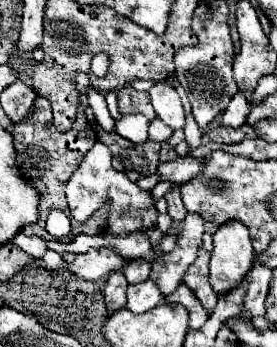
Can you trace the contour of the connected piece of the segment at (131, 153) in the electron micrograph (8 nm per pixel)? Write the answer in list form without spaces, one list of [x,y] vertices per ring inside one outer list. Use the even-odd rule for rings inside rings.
[[[98,130],[98,140],[112,150],[112,166],[130,180],[136,182],[158,172],[160,143],[147,140],[144,144],[134,144],[117,133],[104,130]]]

